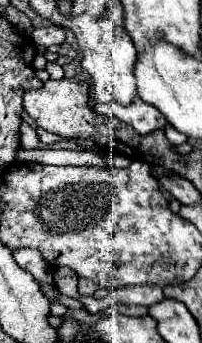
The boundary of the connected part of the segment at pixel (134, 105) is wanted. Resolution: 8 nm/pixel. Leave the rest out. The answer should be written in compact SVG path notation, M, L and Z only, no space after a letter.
M138 95L130 105L120 105L114 101L104 103L104 105L96 103L94 111L116 115L126 125L132 125L140 135L146 135L146 133L156 131L156 129L164 129L164 125L166 125L166 117L156 107L144 103Z

